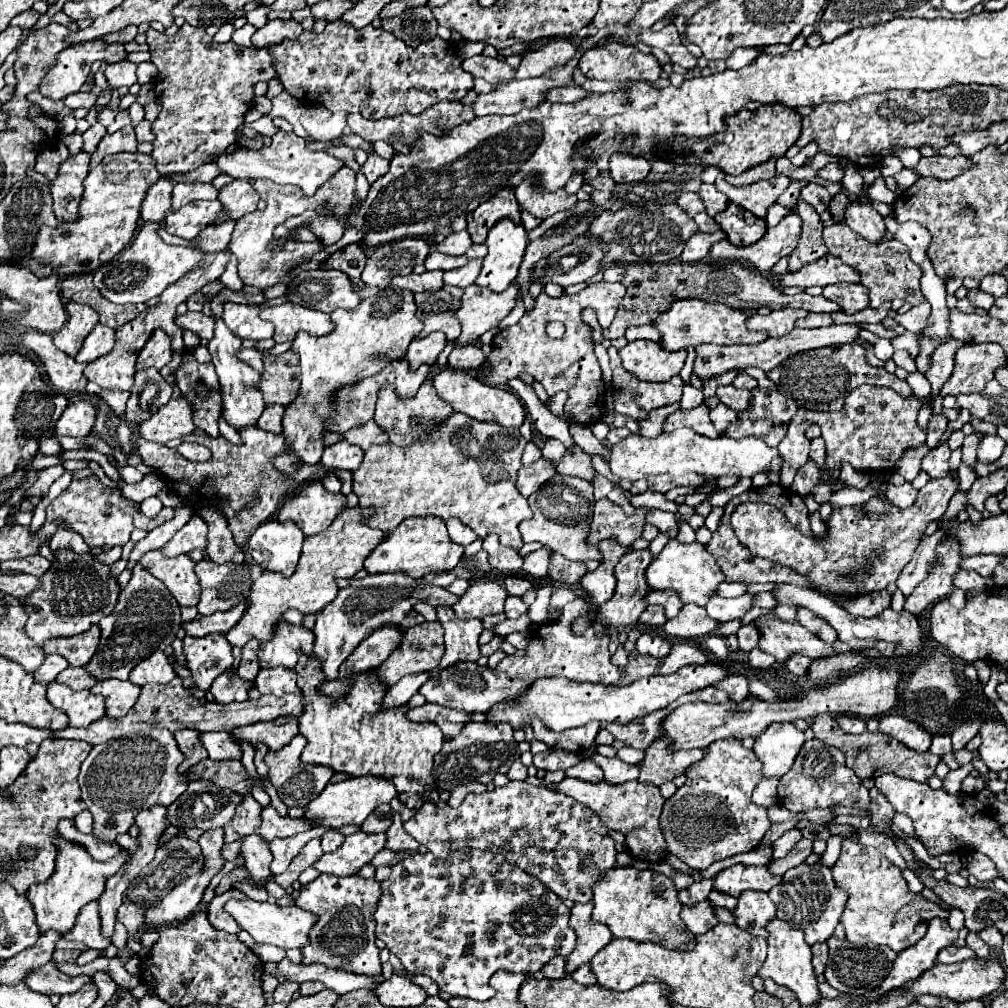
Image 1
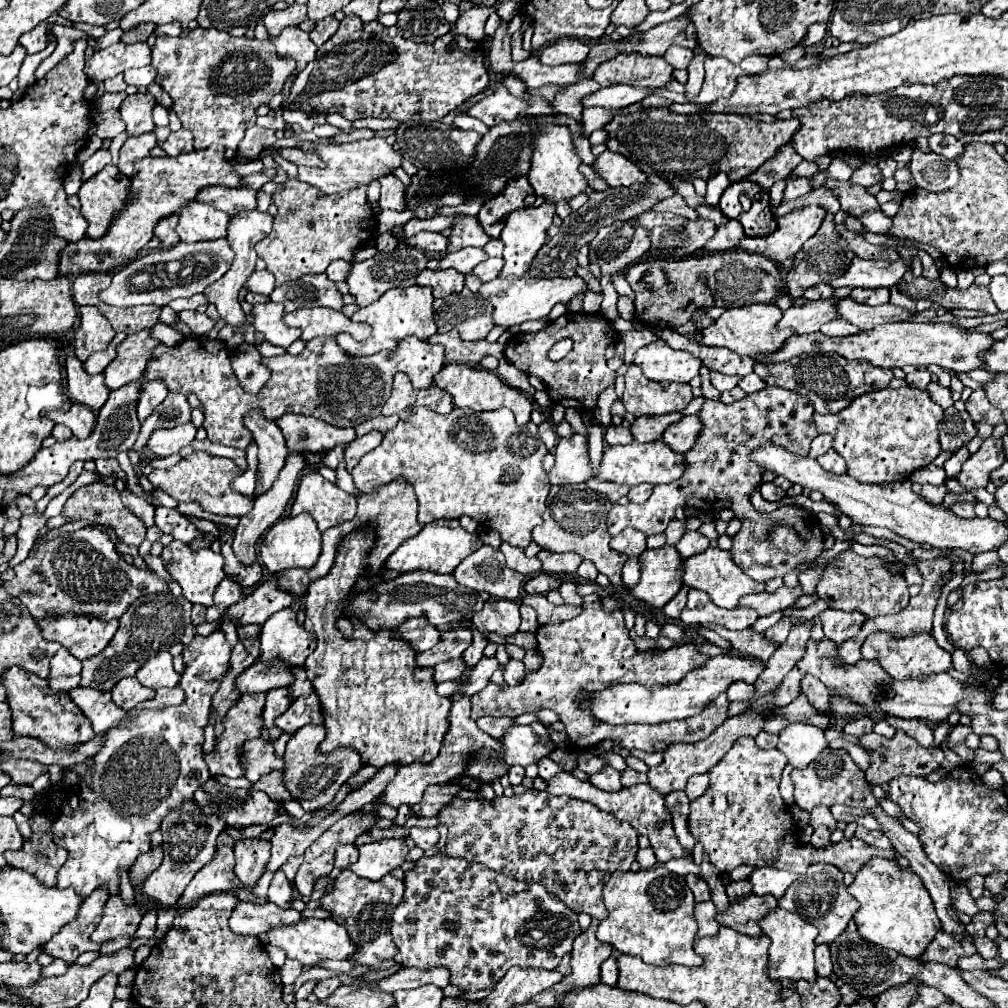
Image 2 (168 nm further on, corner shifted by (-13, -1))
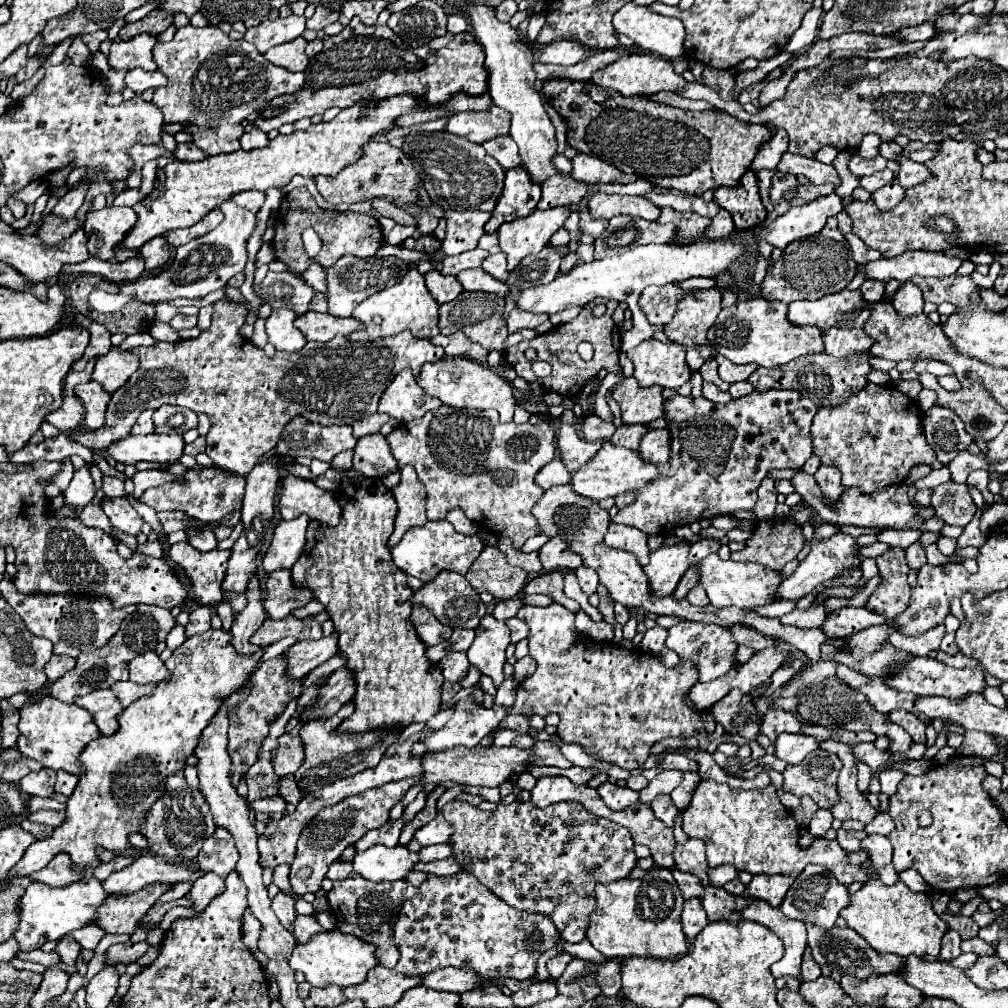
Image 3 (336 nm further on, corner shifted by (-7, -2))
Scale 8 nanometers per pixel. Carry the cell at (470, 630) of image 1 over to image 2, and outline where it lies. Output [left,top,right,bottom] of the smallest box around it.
[380,661,500,809]

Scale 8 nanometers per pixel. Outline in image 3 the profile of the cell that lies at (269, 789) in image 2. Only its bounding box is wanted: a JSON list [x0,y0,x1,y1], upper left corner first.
[280,776,304,804]

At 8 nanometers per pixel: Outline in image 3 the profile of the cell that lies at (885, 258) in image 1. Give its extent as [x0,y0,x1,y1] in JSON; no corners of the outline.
[846,234,880,264]

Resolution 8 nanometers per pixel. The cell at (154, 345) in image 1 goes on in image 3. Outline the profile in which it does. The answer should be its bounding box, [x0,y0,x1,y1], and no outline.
[132,410,154,434]

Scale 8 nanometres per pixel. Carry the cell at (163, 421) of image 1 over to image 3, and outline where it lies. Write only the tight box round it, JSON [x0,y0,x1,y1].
[106,434,184,466]

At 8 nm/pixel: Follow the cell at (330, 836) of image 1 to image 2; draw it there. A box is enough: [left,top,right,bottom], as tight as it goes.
[336,845,358,869]

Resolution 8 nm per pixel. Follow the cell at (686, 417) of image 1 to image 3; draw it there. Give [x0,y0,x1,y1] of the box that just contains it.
[638,428,670,464]

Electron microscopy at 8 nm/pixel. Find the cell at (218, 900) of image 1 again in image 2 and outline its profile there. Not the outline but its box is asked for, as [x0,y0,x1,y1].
[230,901,300,935]

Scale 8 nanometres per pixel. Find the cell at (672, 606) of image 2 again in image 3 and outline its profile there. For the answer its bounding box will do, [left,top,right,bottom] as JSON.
[674,564,698,598]

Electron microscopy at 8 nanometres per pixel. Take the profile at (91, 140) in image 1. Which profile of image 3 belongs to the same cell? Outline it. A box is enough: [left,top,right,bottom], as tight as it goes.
[52,184,88,220]

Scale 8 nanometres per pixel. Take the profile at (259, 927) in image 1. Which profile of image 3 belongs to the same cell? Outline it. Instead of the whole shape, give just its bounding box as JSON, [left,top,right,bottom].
[288,930,378,988]

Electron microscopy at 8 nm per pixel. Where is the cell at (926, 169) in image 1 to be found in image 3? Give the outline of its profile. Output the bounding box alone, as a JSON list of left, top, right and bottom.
[896,156,930,188]

